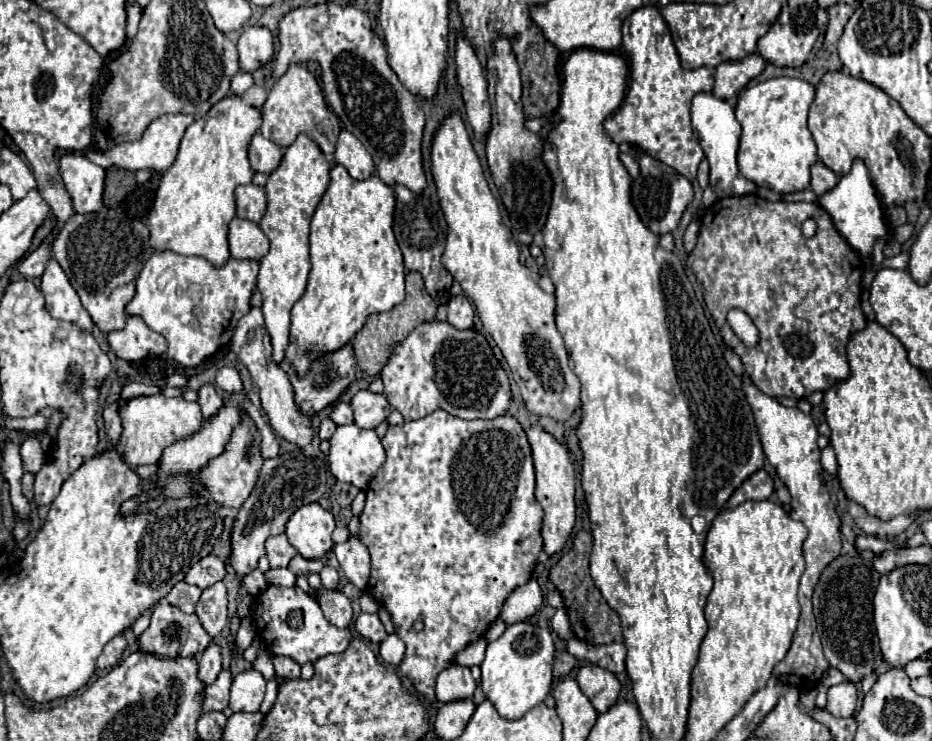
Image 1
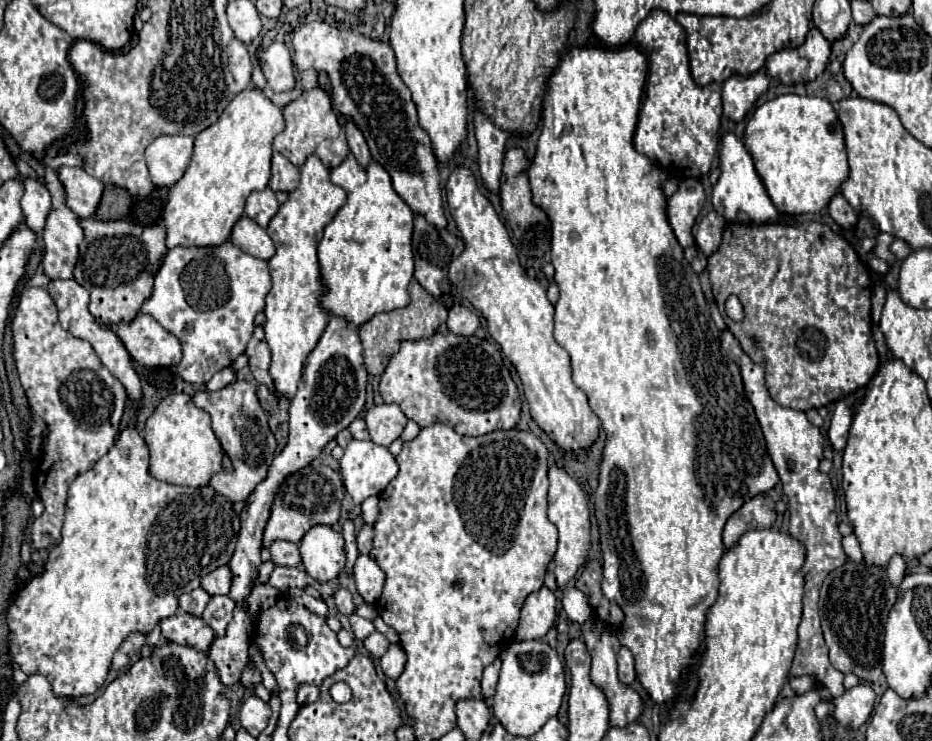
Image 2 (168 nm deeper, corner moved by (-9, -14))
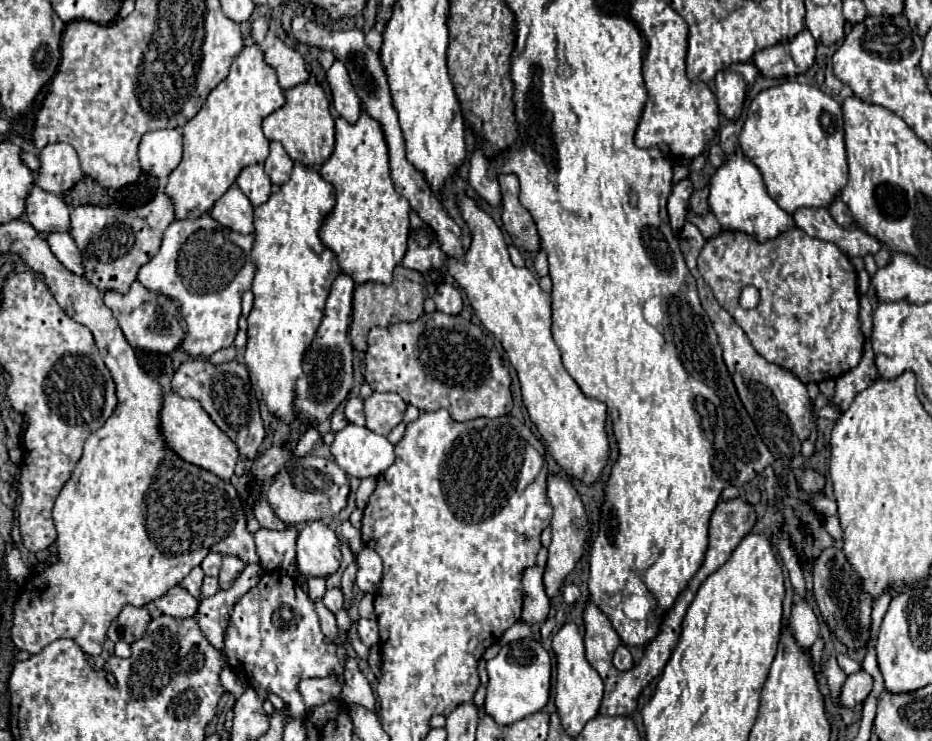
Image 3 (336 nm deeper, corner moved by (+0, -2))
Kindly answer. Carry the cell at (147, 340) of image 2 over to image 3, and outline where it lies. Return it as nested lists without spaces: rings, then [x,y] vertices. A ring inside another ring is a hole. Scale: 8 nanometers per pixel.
[[[132,283],[126,295],[116,295],[116,291],[104,293],[104,303],[118,319],[120,329],[132,347],[148,349],[156,353],[170,353],[184,339],[184,319],[180,319],[180,313],[176,311],[176,303],[164,299],[164,295],[152,295],[150,291],[144,291],[140,283]]]

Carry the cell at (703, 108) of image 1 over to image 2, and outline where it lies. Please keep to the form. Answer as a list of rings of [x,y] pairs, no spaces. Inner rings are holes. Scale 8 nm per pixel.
[[[733,133],[723,135],[721,139],[721,177],[713,187],[711,201],[717,213],[721,213],[731,223],[775,223],[779,221],[779,211],[775,209],[773,201],[767,195],[767,189],[757,175],[751,155],[745,149],[743,141],[737,139]]]

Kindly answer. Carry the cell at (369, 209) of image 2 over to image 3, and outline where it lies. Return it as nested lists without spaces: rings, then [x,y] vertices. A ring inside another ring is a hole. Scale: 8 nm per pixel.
[[[360,113],[356,125],[336,119],[336,147],[320,167],[320,175],[334,185],[336,205],[320,227],[320,241],[336,255],[340,271],[356,285],[392,283],[394,267],[404,259],[410,203],[400,197],[390,179],[388,149],[380,125]]]

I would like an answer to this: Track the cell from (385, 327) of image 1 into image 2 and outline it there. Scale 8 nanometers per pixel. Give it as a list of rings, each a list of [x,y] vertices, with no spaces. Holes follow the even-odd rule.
[[[415,279],[409,283],[409,297],[411,297],[411,303],[407,307],[401,307],[397,311],[387,311],[381,315],[373,315],[373,319],[369,319],[369,323],[363,323],[359,327],[367,373],[381,375],[385,371],[387,359],[399,351],[401,341],[405,341],[405,339],[415,341],[415,339],[431,337],[437,331],[437,327],[447,319],[445,305],[441,305],[433,295],[429,295]]]

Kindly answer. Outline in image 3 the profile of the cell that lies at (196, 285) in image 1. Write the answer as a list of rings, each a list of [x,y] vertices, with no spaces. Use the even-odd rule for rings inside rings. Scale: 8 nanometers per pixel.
[[[202,215],[196,221],[172,221],[164,231],[160,251],[140,269],[138,281],[152,293],[162,293],[170,301],[178,301],[178,309],[186,321],[186,337],[180,343],[180,351],[194,359],[208,359],[212,353],[230,347],[238,333],[240,301],[242,293],[250,289],[256,275],[256,265],[250,259],[254,235],[240,235],[230,229],[224,229],[210,215]]]

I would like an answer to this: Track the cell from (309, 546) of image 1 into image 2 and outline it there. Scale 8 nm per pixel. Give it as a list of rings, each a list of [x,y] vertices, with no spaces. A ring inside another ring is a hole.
[[[327,525],[311,527],[301,539],[299,551],[307,575],[319,583],[335,579],[345,567],[345,541]]]

